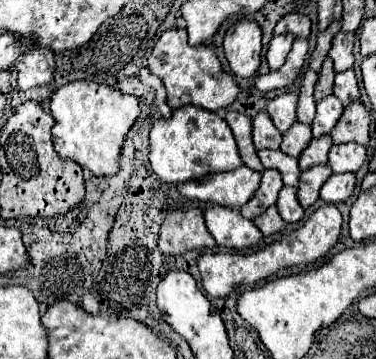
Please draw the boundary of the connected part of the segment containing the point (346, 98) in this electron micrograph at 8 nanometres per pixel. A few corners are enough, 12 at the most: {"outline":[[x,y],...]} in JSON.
{"outline":[[352,69],[338,73],[334,95],[344,107],[360,99]]}

